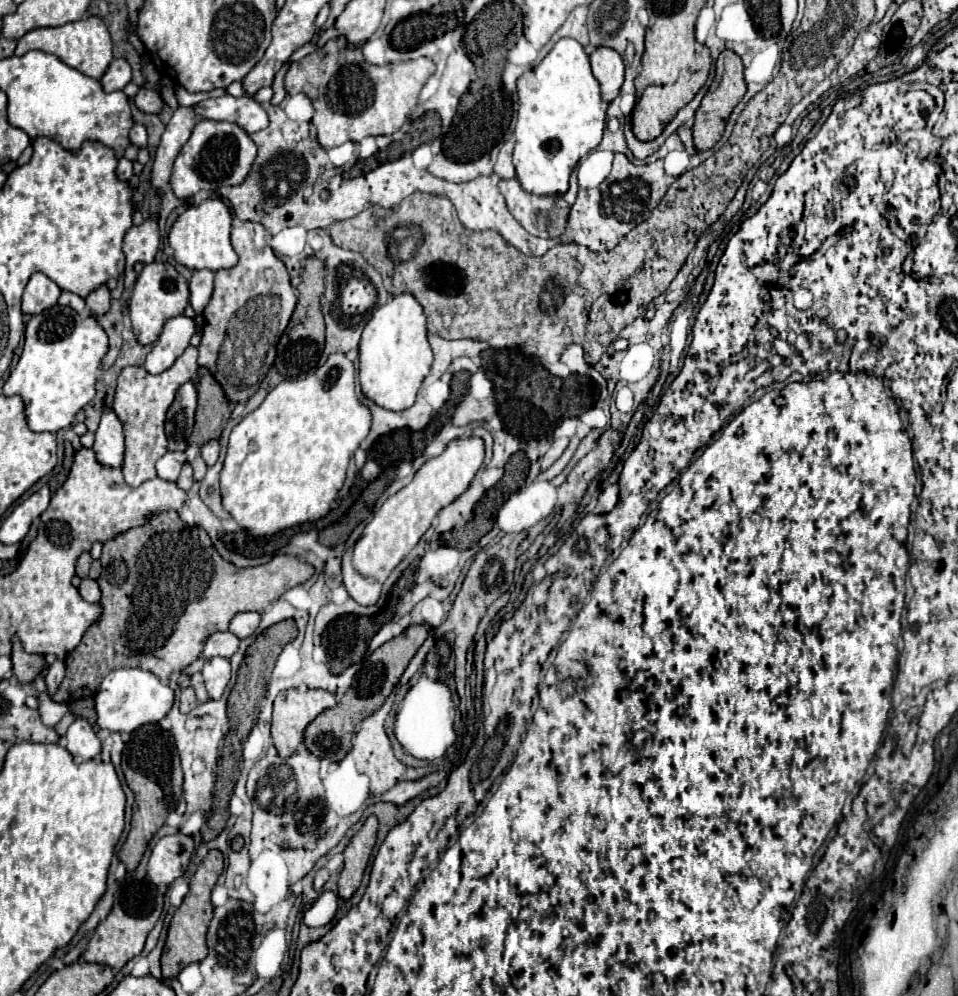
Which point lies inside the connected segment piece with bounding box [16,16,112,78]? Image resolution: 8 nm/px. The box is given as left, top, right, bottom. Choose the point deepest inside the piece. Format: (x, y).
(85, 45)

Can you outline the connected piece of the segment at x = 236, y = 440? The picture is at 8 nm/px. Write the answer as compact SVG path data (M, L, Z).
M332 354L326 364L298 378L285 379L268 392L264 402L246 414L230 432L226 460L220 472L222 508L248 532L250 538L272 536L302 522L328 514L344 484L348 462L368 436L372 416L356 396L356 370L344 354Z

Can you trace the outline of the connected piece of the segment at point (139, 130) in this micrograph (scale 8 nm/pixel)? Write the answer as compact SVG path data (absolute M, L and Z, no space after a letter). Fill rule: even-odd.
M134 124L130 130L130 142L136 148L144 148L146 146L146 128L142 124Z

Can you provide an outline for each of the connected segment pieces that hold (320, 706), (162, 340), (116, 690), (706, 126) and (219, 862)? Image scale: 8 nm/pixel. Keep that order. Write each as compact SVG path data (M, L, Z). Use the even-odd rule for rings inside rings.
M294 688L294 690L284 690L276 696L274 700L274 716L272 716L272 740L282 758L288 758L296 752L298 744L304 740L304 730L306 726L324 710L334 708L338 702L334 694L326 690L310 690L310 688Z
M186 316L170 318L164 324L164 330L156 340L152 352L146 356L144 368L150 374L162 374L164 370L168 370L176 362L176 358L182 356L182 352L190 346L190 338L194 332L196 324L192 318Z
M122 668L122 670L112 670L102 680L94 702L100 728L106 728L110 732L134 732L142 724L160 722L174 704L174 692L168 684L158 680L148 670Z
M724 50L718 56L718 60L716 60L716 78L714 78L712 86L708 88L706 96L702 98L702 104L696 110L696 118L694 118L694 126L692 126L696 150L710 150L722 138L722 132L724 132L728 116L732 114L734 106L746 94L746 82L744 82L742 72L744 72L744 64L742 64L742 60L740 60L740 56L736 52ZM720 122L722 122L722 132L720 132Z
M210 850L206 854L206 858L200 862L198 870L194 872L192 880L190 880L190 892L184 898L182 906L178 908L178 912L174 914L170 928L168 928L168 940L166 940L166 952L162 956L162 976L166 980L176 978L178 972L192 964L192 962L202 962L208 954L208 946L206 946L206 932L208 932L208 924L212 920L212 902L210 902L210 892L218 880L218 876L222 874L224 868L224 856L220 850Z

